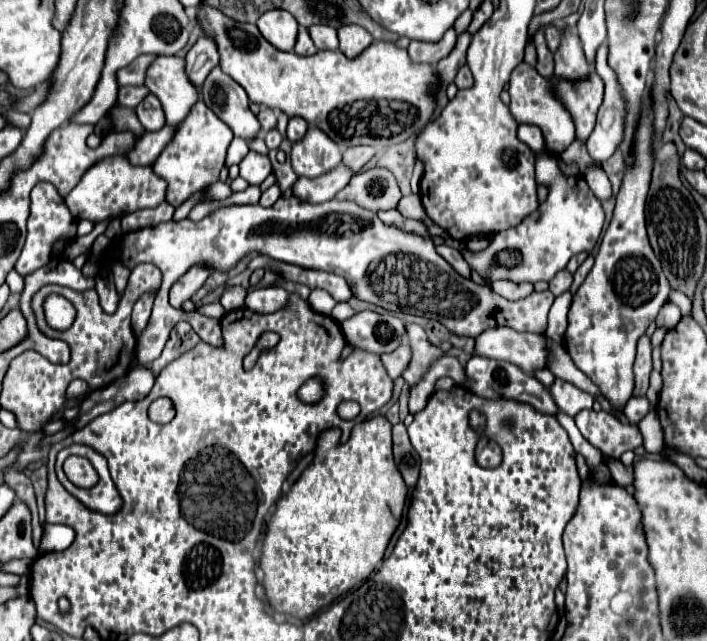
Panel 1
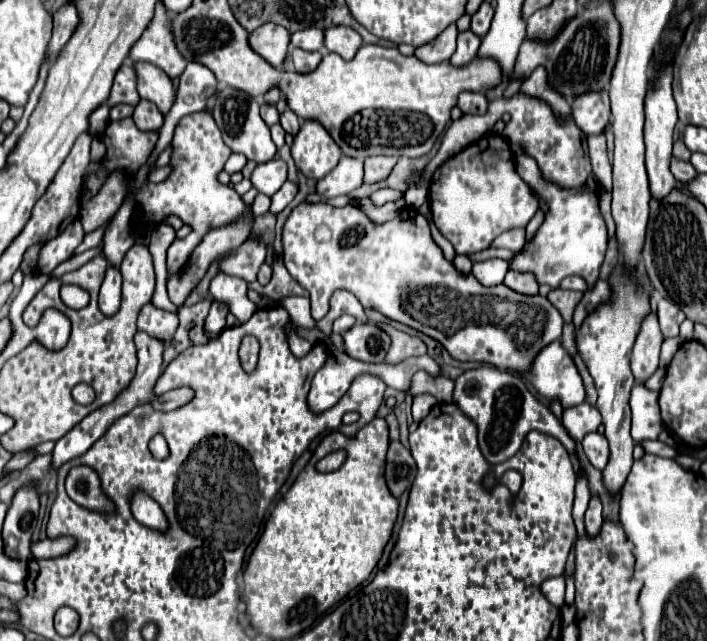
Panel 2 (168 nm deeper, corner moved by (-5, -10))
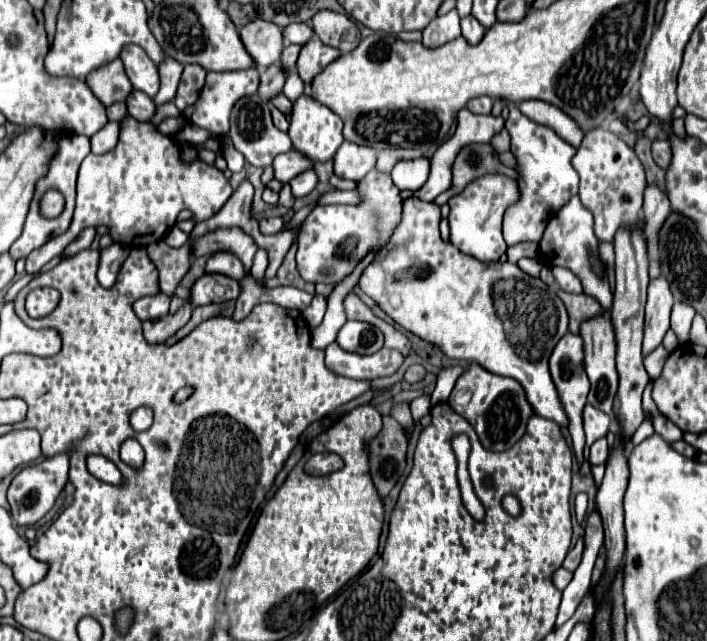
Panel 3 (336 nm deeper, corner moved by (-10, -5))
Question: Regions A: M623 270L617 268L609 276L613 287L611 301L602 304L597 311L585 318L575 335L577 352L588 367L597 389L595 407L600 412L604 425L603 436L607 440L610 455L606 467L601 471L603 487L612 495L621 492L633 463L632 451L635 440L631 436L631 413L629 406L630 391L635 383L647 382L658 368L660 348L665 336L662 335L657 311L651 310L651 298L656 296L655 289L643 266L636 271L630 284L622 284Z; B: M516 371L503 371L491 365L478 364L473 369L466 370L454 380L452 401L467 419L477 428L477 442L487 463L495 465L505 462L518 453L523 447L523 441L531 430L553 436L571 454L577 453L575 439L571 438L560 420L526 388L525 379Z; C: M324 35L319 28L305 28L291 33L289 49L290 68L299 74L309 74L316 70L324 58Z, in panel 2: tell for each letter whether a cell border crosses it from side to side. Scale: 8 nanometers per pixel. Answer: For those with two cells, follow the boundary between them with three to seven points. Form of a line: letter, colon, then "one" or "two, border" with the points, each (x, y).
A: two, border (651, 311), (641, 319), (630, 348), (629, 368), (636, 381)
B: one
C: two, border (291, 47), (308, 50), (324, 51)

